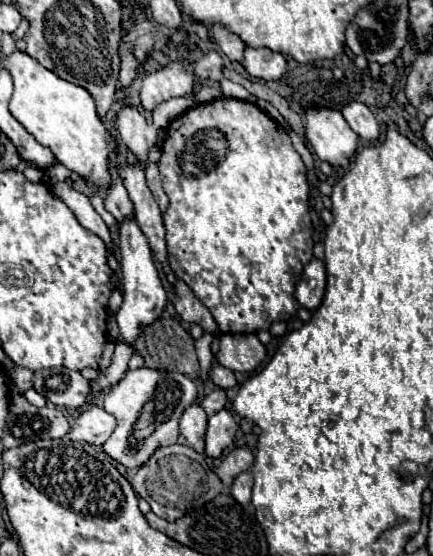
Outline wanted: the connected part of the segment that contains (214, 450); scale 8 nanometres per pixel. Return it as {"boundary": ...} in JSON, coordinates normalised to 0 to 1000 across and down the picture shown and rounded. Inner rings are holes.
{"boundary":[[[508,736],[490,750],[480,750],[480,775],[476,775],[476,818],[508,822],[513,808],[522,808],[550,775],[550,757],[527,736]]]}

